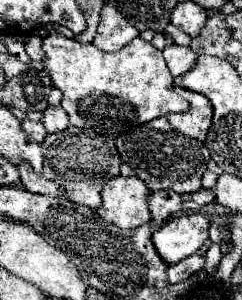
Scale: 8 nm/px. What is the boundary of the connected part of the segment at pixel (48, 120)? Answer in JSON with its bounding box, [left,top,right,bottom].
[42,107,68,133]

